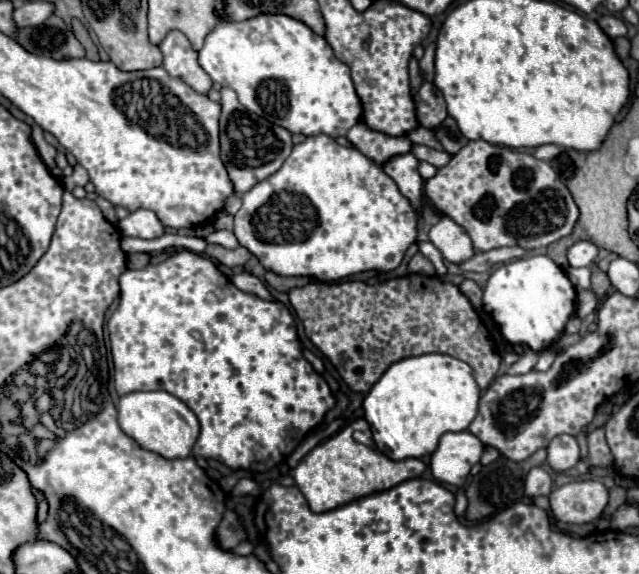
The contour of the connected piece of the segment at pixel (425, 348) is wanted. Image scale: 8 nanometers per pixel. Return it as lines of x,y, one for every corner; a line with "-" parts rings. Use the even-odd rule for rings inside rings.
404,275
388,279
378,285
366,285
364,281
344,281
344,283
308,283
304,287
290,289
290,303
296,309
296,315
304,323
306,337
330,359
338,369
340,377
348,389
358,393
368,393
372,385
382,377
382,373
396,361
424,355
424,353
446,353
464,363
474,371
474,379
482,391
496,377
502,357
496,353
488,329
482,325
478,313
472,309
468,297
458,289
458,285
444,283
428,275

